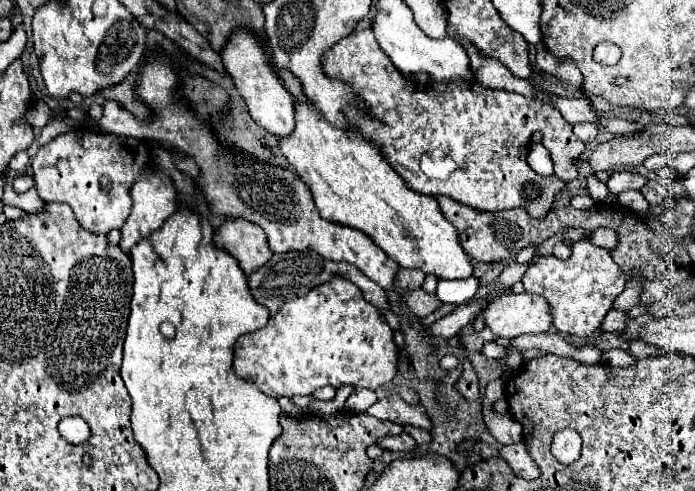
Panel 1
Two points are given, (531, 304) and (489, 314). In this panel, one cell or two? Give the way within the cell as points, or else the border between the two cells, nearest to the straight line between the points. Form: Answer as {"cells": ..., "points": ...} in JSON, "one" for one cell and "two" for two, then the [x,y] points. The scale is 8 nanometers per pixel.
{"cells":"one","points":[[510,314]]}

